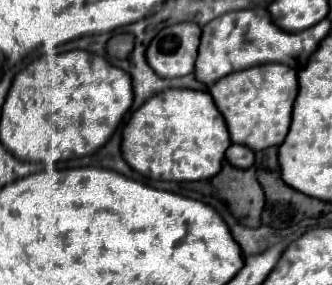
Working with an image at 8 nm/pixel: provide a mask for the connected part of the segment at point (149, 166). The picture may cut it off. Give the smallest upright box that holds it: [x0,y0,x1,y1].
[122,90,228,180]

